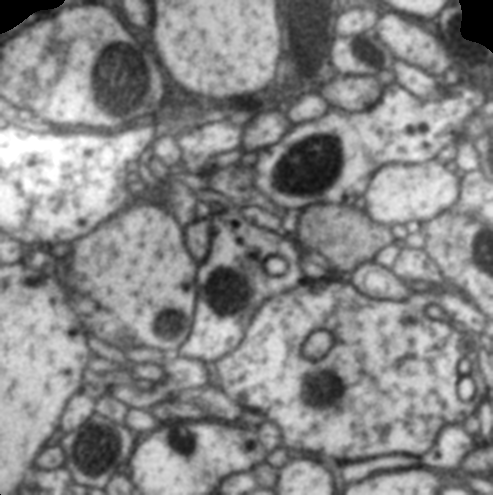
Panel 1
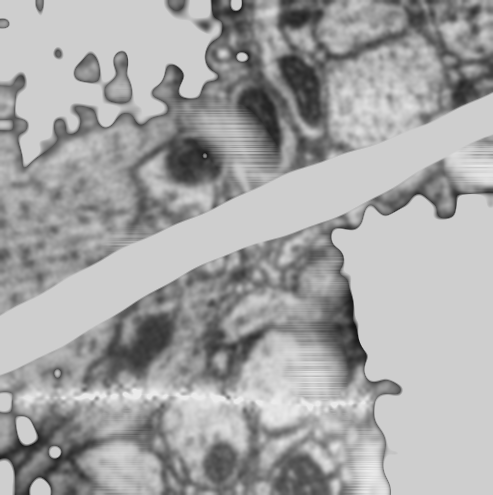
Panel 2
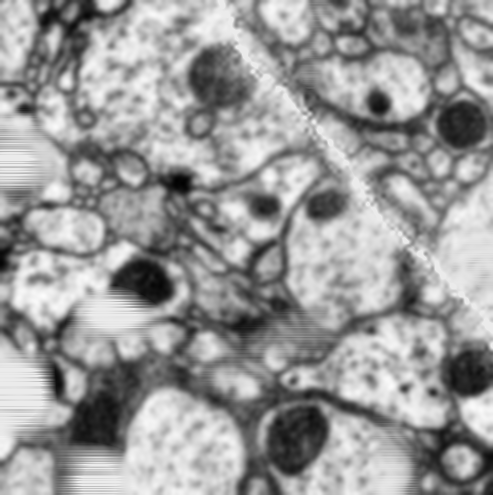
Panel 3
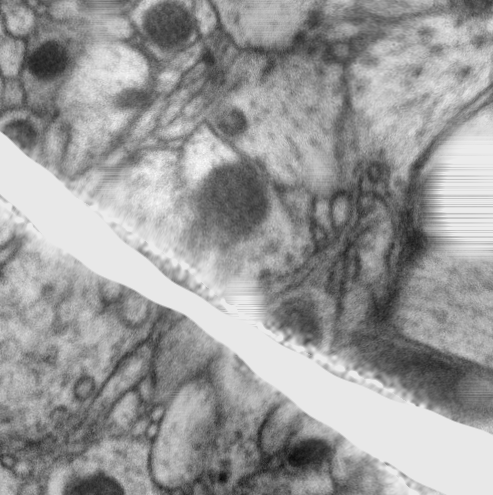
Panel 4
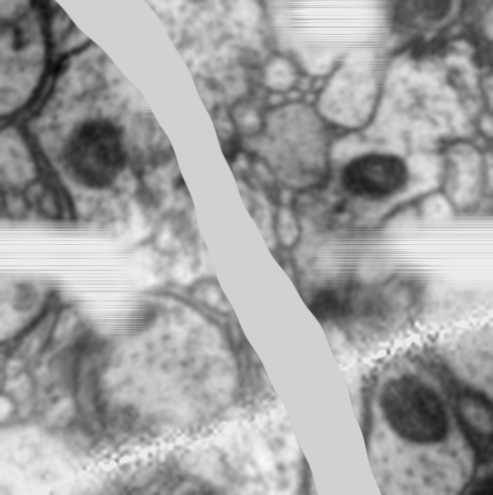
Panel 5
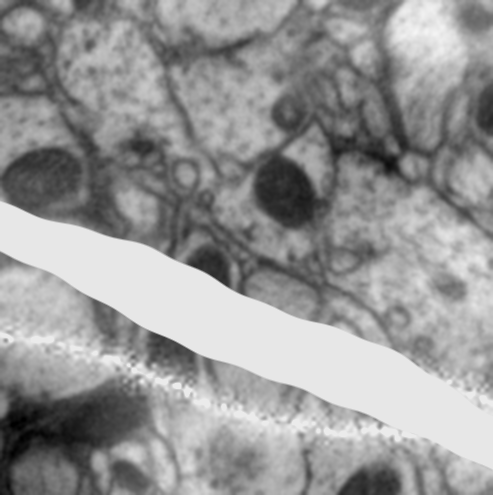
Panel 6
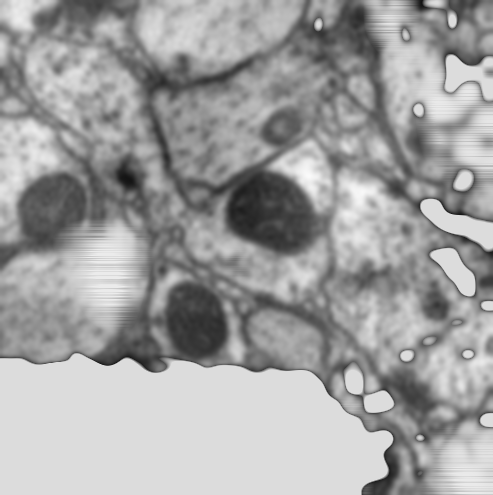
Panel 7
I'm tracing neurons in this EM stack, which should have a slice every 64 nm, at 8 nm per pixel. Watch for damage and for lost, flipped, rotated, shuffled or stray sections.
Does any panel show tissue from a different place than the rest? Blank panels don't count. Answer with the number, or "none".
2

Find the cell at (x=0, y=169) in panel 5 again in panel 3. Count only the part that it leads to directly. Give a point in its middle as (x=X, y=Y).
(x=288, y=13)

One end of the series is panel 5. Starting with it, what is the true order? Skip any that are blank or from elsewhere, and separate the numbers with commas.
5, 3, 1, 4, 6, 7

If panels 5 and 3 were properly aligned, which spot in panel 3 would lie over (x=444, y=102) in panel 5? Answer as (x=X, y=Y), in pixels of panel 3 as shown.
(x=33, y=303)

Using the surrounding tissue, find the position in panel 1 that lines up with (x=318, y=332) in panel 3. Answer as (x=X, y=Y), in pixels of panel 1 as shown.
(x=138, y=190)

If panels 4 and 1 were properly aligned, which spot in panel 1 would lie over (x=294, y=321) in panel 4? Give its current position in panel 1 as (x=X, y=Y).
(x=282, y=178)

